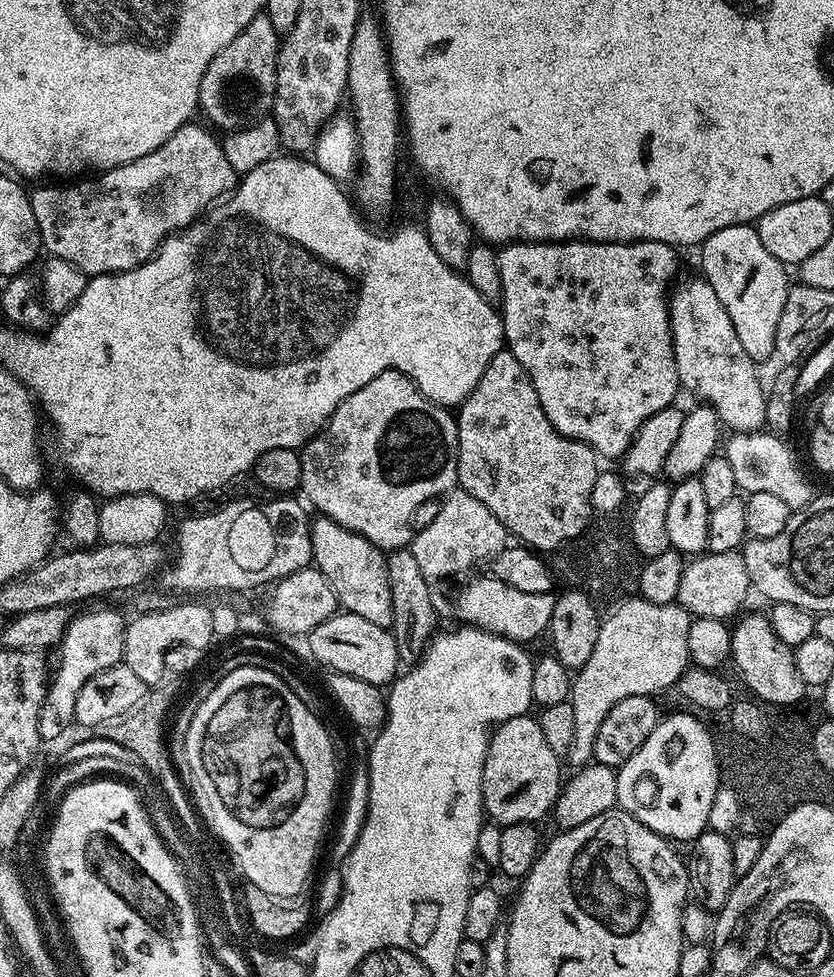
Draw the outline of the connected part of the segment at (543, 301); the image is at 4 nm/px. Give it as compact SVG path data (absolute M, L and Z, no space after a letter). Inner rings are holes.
M517 240L509 242L496 253L498 270L502 274L502 290L499 303L502 307L504 322L504 342L507 351L522 362L526 374L530 374L530 382L534 382L534 390L538 390L538 402L542 402L542 410L546 410L546 418L566 438L582 442L596 451L597 457L623 457L632 445L632 439L638 430L658 410L673 407L676 392L681 391L678 370L674 362L674 346L672 345L672 319L668 313L668 297L674 281L676 271L680 268L680 260L676 257L677 249L666 242L653 240L635 240L629 244L607 244L601 240L561 240L559 242L545 242L542 240Z

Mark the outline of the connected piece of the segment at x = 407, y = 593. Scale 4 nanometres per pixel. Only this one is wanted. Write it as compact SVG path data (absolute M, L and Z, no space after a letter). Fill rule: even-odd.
M398 548L387 553L388 581L390 582L390 606L392 607L391 634L396 639L396 649L401 661L415 662L424 654L432 637L437 635L438 613L434 602L433 585L422 574L418 558L408 548Z

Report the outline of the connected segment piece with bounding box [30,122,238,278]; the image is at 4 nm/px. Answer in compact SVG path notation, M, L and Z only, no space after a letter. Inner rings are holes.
M196 123L183 124L174 130L170 138L166 138L166 142L162 142L162 146L158 146L158 150L150 150L150 154L142 154L142 158L134 158L134 162L126 162L109 172L65 183L68 184L65 188L33 187L30 192L32 209L34 218L38 218L43 251L48 256L66 258L66 262L78 266L78 270L82 270L89 278L108 276L112 272L129 272L152 259L166 237L181 226L199 220L213 201L231 193L238 183L238 174L230 162L226 162L223 143L219 139L215 140L211 136L213 133L203 123ZM160 187L164 187L164 193L160 201L156 201L152 195Z

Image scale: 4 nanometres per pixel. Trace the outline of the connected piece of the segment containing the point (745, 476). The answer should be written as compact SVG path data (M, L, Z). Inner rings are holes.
M767 430L759 432L738 432L729 435L726 455L734 470L737 489L741 493L761 492L762 494L775 494L786 506L798 509L804 508L814 498L814 491L808 485L806 477L800 473L796 460L792 457L790 449L784 445L785 441L779 436L773 436Z

